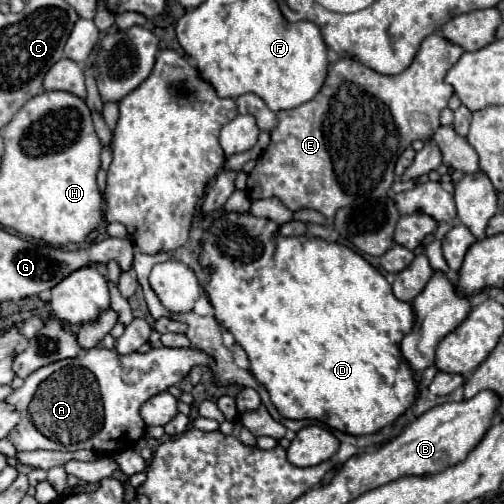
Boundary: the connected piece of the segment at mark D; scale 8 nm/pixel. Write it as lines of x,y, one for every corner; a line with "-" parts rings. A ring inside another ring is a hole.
247,212
245,214
221,214
221,218
217,218
207,232
199,262
211,270
207,294
209,294
209,302
215,308
215,318
225,324
225,328
235,336
235,342
247,352
249,362
251,362
249,370
269,390
271,402
277,406
277,410
283,418
319,420
325,426
335,428
339,432
349,432
353,436
361,436
361,434
375,434
381,428
395,424
395,420
415,404
417,378
399,348
403,336
413,330
413,324
415,324
413,306
397,300
391,292
391,284
381,276
381,272
377,268
373,268
363,256
353,252
351,248
339,246
339,244
329,244
325,240
309,238
309,236
281,236
281,234
277,234
277,224
273,224
271,220
265,220
265,218
255,218
253,214
247,214

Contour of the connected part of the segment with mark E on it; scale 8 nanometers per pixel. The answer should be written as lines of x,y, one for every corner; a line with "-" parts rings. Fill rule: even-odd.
431,34
423,40
415,60
397,76
379,74
351,58
341,58
329,66
327,80
319,94
293,110
277,112
279,124
271,132
271,142
259,156
247,178
247,194
251,200
279,198
289,210
313,208
325,218
333,218
337,208
349,206
355,198
383,198
391,188
397,156
411,146
413,140
427,142
439,128
441,110
453,96
453,86
445,82
447,72
461,58
463,48
443,34

